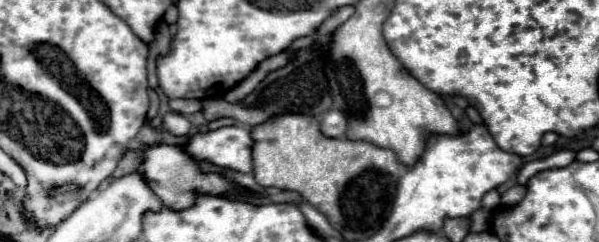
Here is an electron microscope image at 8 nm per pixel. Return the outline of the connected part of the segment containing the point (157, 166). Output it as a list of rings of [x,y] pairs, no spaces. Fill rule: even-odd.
[[[156,145],[156,147],[146,147],[144,149],[146,157],[140,163],[140,171],[144,171],[146,181],[150,185],[150,189],[162,199],[162,203],[166,207],[172,207],[172,211],[184,211],[184,207],[192,207],[192,203],[196,203],[196,195],[192,195],[192,191],[204,191],[204,195],[236,195],[240,191],[250,193],[250,195],[258,195],[264,197],[266,193],[254,193],[248,189],[242,189],[232,177],[228,175],[220,175],[220,173],[204,173],[200,171],[198,163],[186,155],[180,147],[176,145]]]

